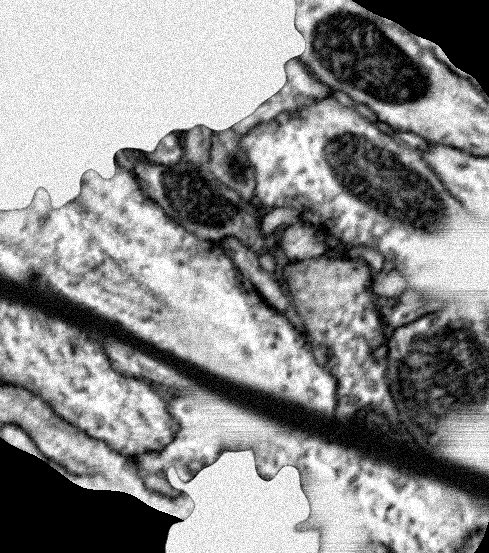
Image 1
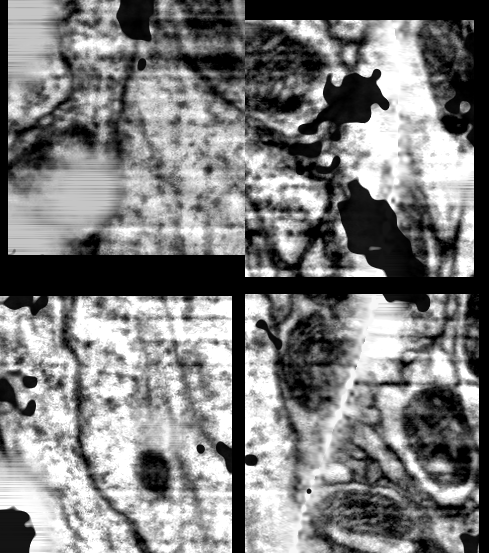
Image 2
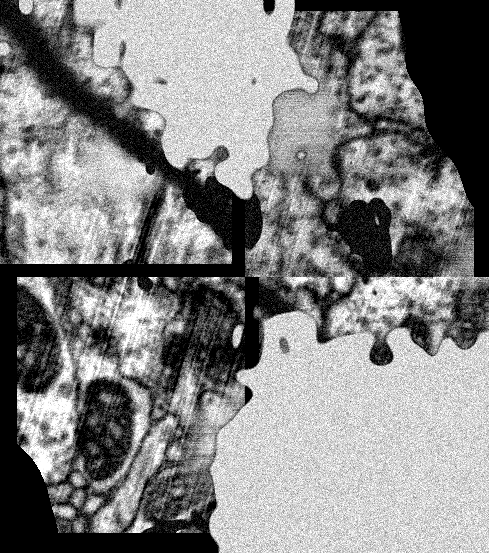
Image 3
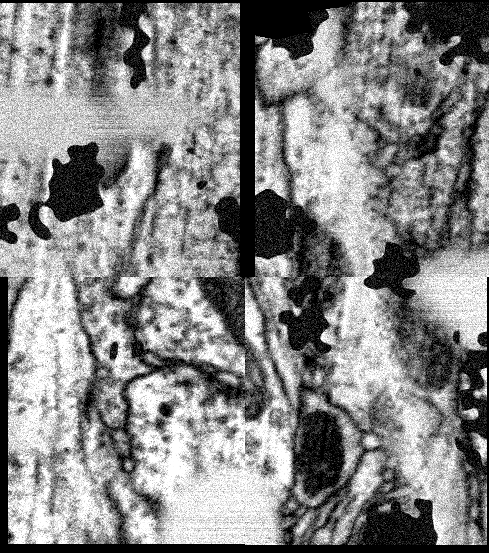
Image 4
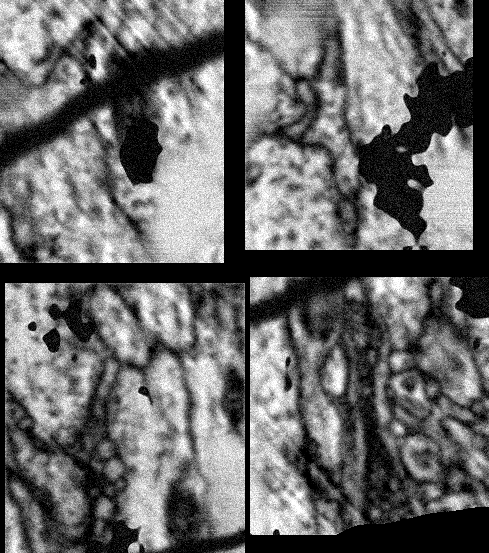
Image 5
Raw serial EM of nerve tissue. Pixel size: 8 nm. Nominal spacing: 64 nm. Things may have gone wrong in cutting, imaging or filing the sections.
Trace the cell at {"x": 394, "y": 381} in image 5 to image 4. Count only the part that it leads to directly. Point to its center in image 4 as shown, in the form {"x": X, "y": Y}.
{"x": 367, "y": 480}

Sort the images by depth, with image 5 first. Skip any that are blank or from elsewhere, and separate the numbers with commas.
5, 4, 3, 2, 1

